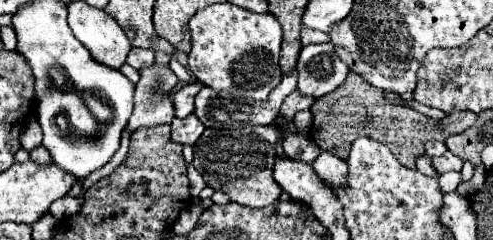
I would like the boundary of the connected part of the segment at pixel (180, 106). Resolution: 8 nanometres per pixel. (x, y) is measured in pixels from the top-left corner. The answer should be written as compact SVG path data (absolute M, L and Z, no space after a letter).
M199 81L195 83L187 83L183 85L175 95L173 95L173 105L175 105L175 115L177 117L187 117L189 113L193 113L195 105L193 105L193 99L197 95L197 91L201 91L203 85Z

